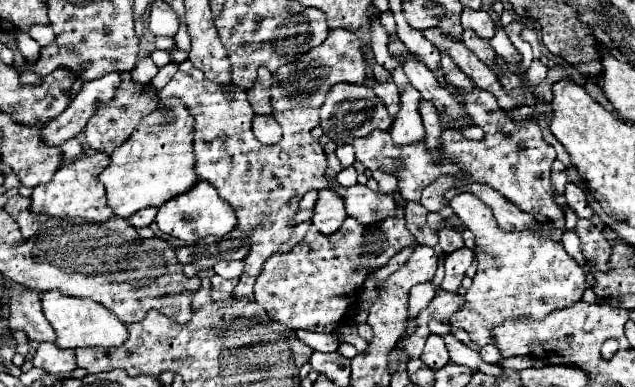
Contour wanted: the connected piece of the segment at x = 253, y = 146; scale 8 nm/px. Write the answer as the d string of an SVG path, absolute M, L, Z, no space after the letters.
M333 29L329 33L329 37L325 39L323 45L307 51L305 55L301 55L297 61L285 63L281 65L275 73L273 73L273 83L271 83L271 107L273 107L273 117L279 121L279 125L283 127L283 137L277 145L263 145L261 141L255 139L252 129L252 121L255 116L252 106L247 103L247 93L243 89L239 89L237 85L231 85L229 91L223 91L223 87L219 87L217 83L211 83L209 79L203 81L195 81L189 73L177 71L175 77L159 91L159 99L161 103L167 103L171 97L181 99L189 111L195 115L195 171L201 179L207 179L213 187L217 187L217 193L231 203L231 207L235 209L239 223L237 227L243 229L249 239L251 239L251 249L249 255L245 259L245 271L241 275L239 285L235 287L235 297L241 299L253 299L253 285L255 279L259 277L263 263L275 255L279 251L279 247L283 243L287 243L291 239L291 231L295 227L295 215L299 213L299 201L301 197L311 191L311 189L331 189L335 191L339 197L345 199L345 209L351 217L355 217L359 223L363 225L375 225L381 223L383 219L391 217L397 213L397 207L391 199L391 195L383 195L379 191L371 191L367 185L355 185L355 187L341 187L337 181L331 181L325 177L325 169L327 169L327 157L325 151L319 145L319 139L315 139L311 135L311 131L315 127L319 127L319 107L321 103L325 103L325 95L327 91L337 85L337 83L355 83L361 85L365 81L365 69L367 69L367 61L365 55L361 53L359 47L359 37L353 31L343 31L343 29Z

